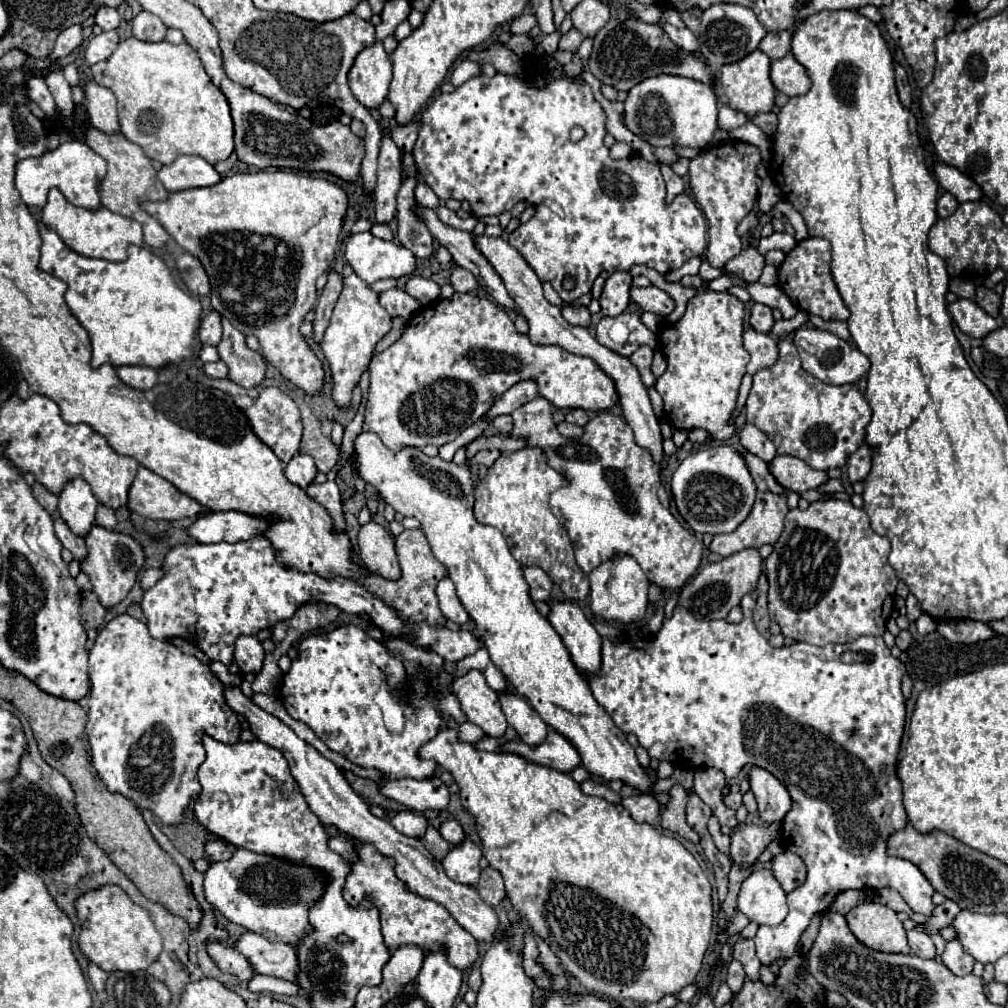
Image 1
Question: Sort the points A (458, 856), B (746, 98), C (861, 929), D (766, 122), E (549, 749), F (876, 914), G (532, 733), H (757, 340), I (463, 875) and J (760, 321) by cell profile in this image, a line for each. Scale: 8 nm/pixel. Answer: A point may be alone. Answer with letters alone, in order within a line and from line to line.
A I
B
C F
D
E
G
H
J

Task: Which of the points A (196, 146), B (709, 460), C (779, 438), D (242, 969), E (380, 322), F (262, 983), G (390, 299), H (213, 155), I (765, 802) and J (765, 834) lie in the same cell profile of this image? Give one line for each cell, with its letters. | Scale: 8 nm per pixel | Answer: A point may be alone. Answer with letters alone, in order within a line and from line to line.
A H
B
C
D
E
F
G
I
J

